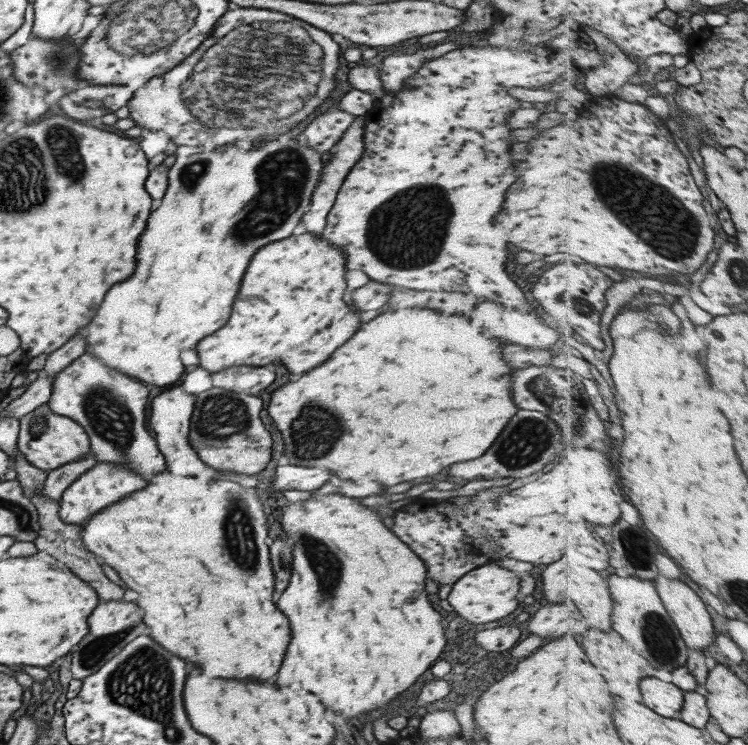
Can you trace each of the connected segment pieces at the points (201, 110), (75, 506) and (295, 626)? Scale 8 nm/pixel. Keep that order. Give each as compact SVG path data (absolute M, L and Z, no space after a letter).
M262 8L228 10L226 16L220 16L216 21L212 32L197 49L178 66L153 76L136 88L127 104L129 117L136 125L169 136L176 143L178 152L180 148L192 148L192 152L210 152L226 144L256 144L256 140L266 140L268 136L274 138L288 132L296 124L308 120L320 108L320 104L330 98L330 92L336 86L336 72L340 68L340 47L326 32L288 14Z
M100 464L80 475L64 492L59 500L59 517L66 524L83 527L92 515L110 507L112 503L119 502L133 492L143 489L148 481L130 468L124 468L120 464Z
M318 490L312 491L311 498L291 502L285 506L280 522L291 543L292 562L294 562L291 564L288 586L282 592L280 600L276 602L276 606L286 614L286 618L290 622L290 630L292 630L292 640L288 644L288 650L286 650L282 668L278 672L278 680L276 680L280 690L284 694L286 694L286 688L290 688L290 686L296 690L308 690L308 692L316 694L326 708L340 712L346 718L366 716L368 712L372 712L376 708L390 706L390 702L400 698L398 692L408 690L418 680L418 676L422 676L434 664L434 661L438 660L438 656L442 654L447 644L446 631L442 626L442 616L432 608L428 594L426 594L426 588L424 588L426 568L424 568L422 560L384 526L382 518L374 510L362 506L358 502L358 498L348 498L342 494L320 494Z

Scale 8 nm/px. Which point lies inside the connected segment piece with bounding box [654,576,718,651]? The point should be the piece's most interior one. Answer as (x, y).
(689, 611)

